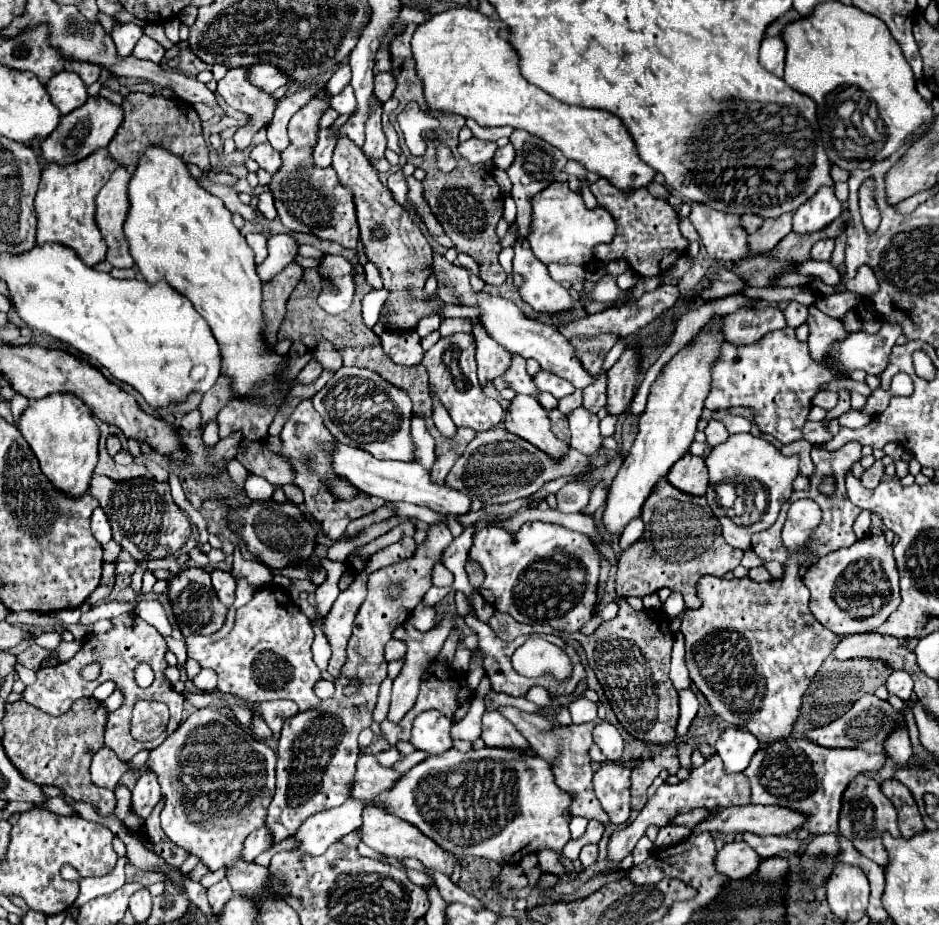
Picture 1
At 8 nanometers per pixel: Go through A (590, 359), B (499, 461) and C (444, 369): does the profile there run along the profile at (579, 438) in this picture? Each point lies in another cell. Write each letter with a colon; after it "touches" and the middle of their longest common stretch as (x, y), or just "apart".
A: apart
B: touches (580, 452)
C: apart

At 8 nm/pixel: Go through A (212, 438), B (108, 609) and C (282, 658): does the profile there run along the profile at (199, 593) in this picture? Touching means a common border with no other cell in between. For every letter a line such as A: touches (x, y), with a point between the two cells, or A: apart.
A: apart
B: apart
C: touches (197, 634)

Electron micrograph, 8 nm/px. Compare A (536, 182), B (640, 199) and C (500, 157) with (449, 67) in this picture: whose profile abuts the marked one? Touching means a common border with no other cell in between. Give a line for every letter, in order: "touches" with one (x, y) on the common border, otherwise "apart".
A: touches (543, 142)
B: touches (617, 187)
C: apart

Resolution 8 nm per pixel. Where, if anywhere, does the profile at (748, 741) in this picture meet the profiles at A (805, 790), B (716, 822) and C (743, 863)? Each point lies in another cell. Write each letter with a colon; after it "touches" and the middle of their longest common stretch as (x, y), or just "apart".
A: touches (751, 758)
B: apart
C: apart

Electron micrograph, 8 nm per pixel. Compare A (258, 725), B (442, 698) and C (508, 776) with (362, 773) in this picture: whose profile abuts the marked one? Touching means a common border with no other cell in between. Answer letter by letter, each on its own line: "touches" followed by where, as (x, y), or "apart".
A: apart
B: apart
C: touches (378, 793)

